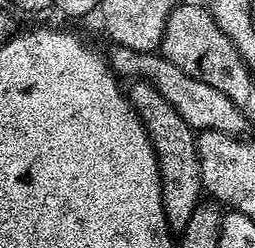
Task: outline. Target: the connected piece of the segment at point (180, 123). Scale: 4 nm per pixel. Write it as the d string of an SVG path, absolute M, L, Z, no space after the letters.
M147 81L130 82L126 94L135 114L143 120L143 126L157 155L165 219L172 230L181 231L185 223L189 223L193 211L199 206L205 193L197 155L196 130L191 129L189 123L185 123L185 119L181 119L181 115L173 111L172 105L161 95L161 91L157 91L157 87Z

